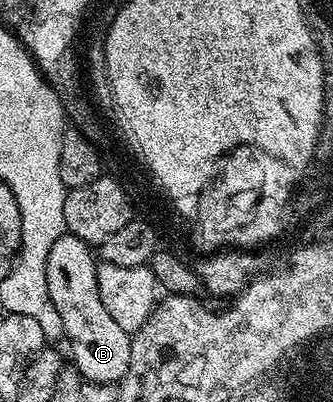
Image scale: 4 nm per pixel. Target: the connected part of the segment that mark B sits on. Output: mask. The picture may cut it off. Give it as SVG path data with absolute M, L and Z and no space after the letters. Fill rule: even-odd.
M65 232L54 248L50 248L46 264L46 288L54 308L58 308L67 341L72 341L71 361L79 370L81 378L111 385L119 383L130 364L132 340L126 331L118 328L118 323L102 304L98 292L97 265L93 247Z

